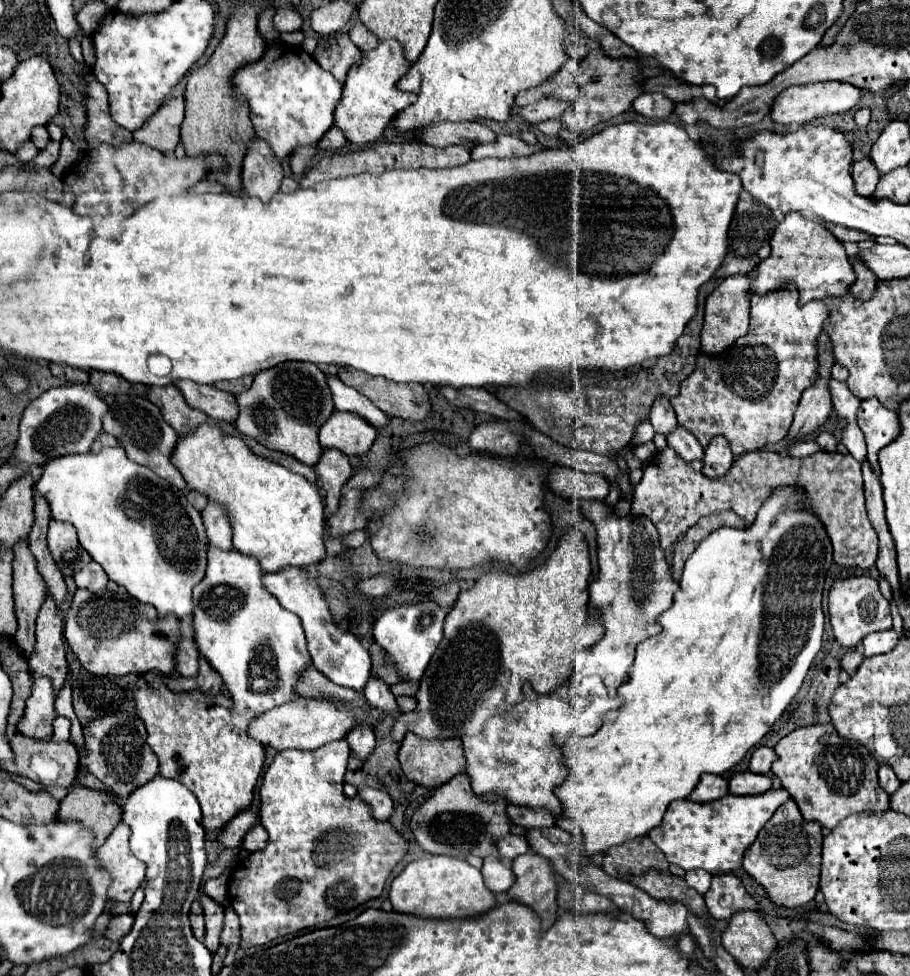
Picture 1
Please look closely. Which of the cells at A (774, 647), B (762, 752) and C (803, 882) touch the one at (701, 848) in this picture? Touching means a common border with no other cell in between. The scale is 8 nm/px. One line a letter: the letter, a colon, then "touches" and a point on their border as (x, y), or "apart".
A: touches (664, 814)
B: apart
C: touches (761, 829)

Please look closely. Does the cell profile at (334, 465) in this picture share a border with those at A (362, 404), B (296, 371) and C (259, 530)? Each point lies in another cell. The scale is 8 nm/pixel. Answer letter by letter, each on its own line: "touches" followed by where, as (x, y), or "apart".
A: apart
B: touches (318, 458)
C: touches (323, 500)

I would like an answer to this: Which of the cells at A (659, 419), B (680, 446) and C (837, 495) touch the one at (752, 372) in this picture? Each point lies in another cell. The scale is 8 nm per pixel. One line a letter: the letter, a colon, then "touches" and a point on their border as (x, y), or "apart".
A: touches (674, 411)
B: touches (692, 435)
C: touches (748, 452)

